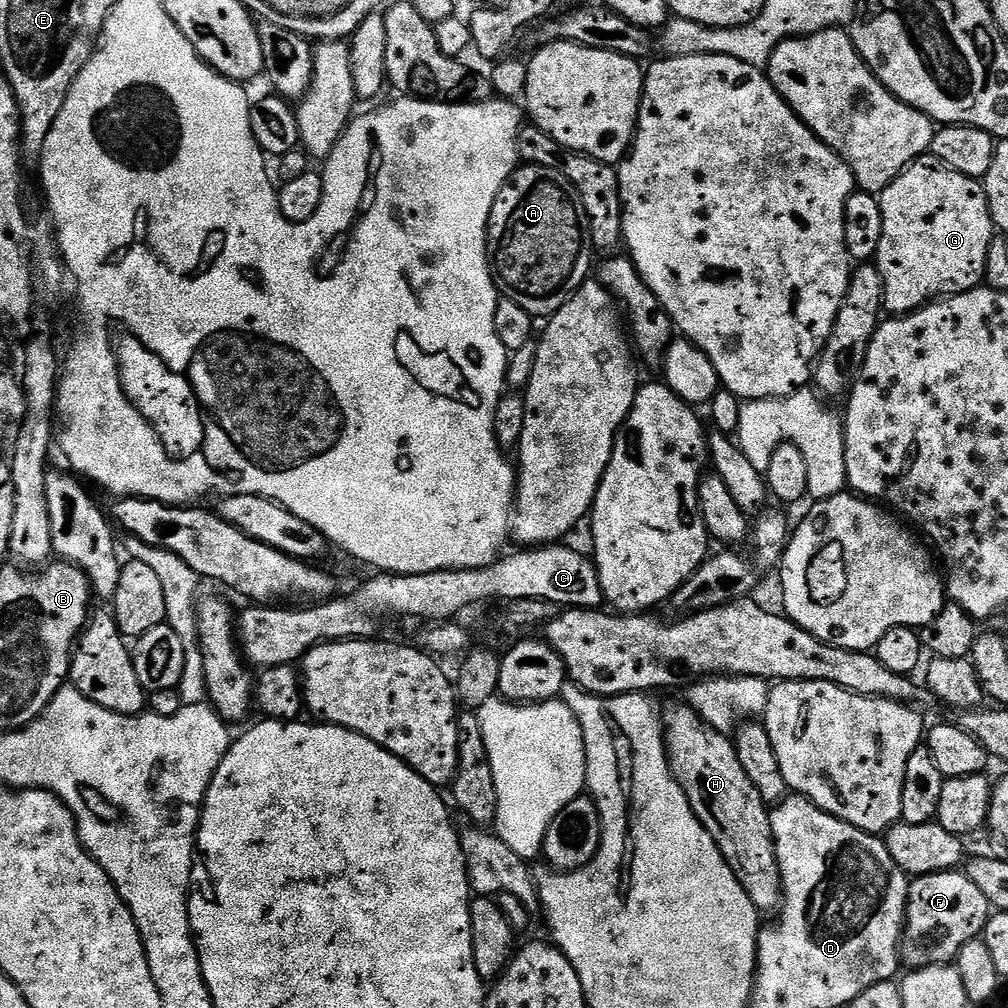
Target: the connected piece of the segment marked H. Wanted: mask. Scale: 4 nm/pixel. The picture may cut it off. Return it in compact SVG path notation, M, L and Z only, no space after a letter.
M684 704L670 709L666 714L663 713L662 727L668 749L668 764L672 768L678 786L682 786L694 814L700 819L702 826L710 834L710 838L714 838L718 850L734 870L742 890L746 890L757 912L767 914L773 911L772 913L775 913L784 899L784 887L778 870L776 843L772 837L770 808L765 804L762 794L754 790L754 782L750 782L746 770L742 770L742 762L738 762L735 743L725 733L708 725L697 714L695 708Z

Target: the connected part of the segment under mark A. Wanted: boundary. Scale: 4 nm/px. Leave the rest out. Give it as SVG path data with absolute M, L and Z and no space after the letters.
M537 164L517 167L516 171L512 173L512 177L502 186L502 190L490 210L490 218L488 219L488 262L492 266L492 280L496 283L497 293L500 296L510 298L510 302L518 302L518 306L522 306L522 310L526 310L533 318L540 318L540 316L544 316L543 318L551 317L552 313L558 311L565 300L573 292L577 292L581 284L589 279L591 272L588 271L591 268L593 271L594 268L592 256L594 257L594 249L588 239L588 219L584 213L582 202L578 198L578 194L571 182L558 170L550 170Z

